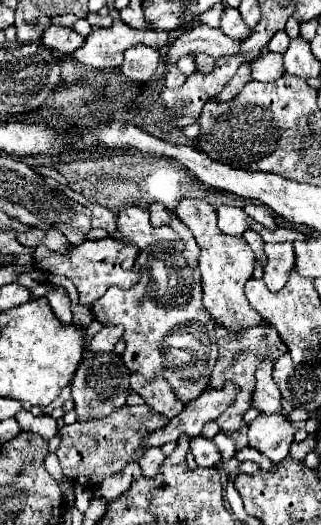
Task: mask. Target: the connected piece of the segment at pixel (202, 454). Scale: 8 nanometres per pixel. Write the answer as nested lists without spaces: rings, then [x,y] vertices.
[[[195,436],[191,438],[191,452],[195,456],[195,462],[197,466],[203,466],[203,468],[211,468],[211,466],[217,466],[219,460],[221,460],[221,454],[219,450],[215,448],[215,444],[203,436]]]

